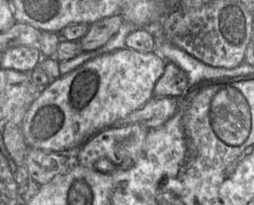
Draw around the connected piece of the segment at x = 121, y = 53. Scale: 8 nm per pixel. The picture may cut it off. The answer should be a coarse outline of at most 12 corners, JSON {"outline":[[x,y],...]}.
{"outline":[[128,47],[39,89],[26,145],[87,140],[153,97],[166,61]]}

